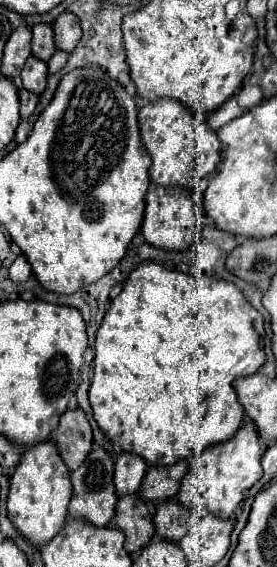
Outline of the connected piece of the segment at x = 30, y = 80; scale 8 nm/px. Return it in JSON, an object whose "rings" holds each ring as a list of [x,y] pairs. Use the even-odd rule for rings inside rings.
{"rings":[[[29,57],[21,71],[21,81],[27,91],[41,95],[47,87],[47,65],[35,57]]]}

